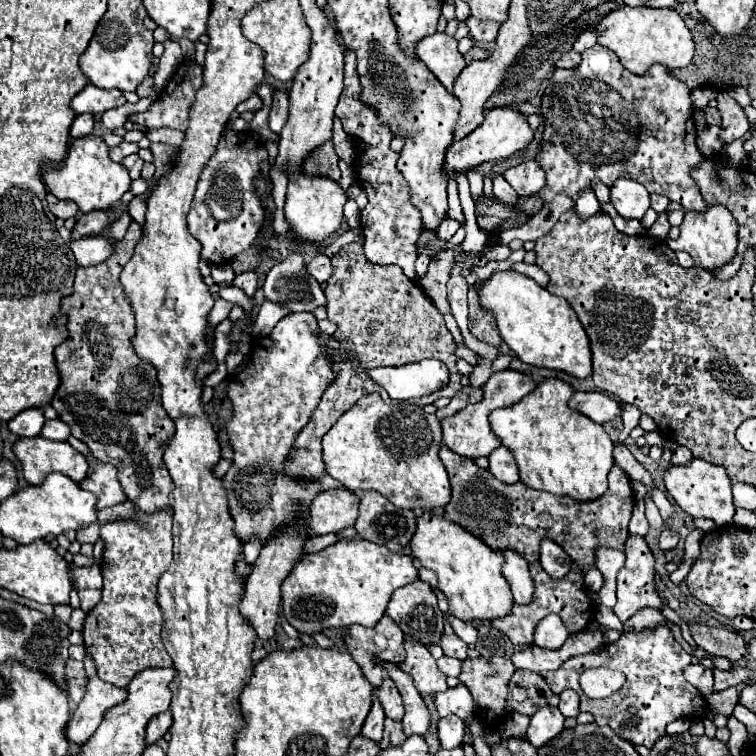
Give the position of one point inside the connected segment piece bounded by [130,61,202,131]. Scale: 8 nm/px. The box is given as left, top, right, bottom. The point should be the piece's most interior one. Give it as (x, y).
(172, 109)

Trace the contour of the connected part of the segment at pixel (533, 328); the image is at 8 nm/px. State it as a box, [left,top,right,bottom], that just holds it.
[476,269,592,379]

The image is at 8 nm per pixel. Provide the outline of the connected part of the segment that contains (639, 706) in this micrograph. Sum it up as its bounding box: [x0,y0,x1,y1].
[544,625,710,747]

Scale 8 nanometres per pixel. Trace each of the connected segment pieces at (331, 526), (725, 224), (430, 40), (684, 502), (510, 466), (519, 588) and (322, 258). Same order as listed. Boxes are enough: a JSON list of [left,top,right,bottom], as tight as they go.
[[310,489,360,535],[668,205,738,271],[416,33,466,91],[664,459,734,525],[488,445,520,483],[502,551,536,605],[306,253,332,283]]

